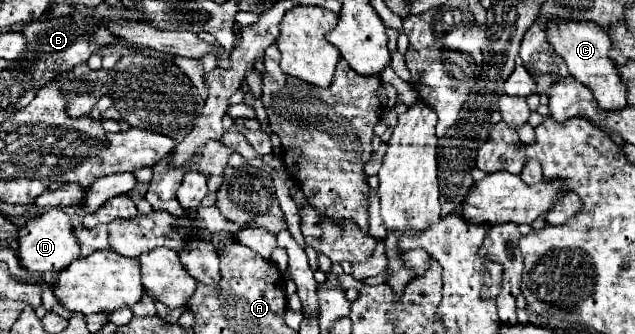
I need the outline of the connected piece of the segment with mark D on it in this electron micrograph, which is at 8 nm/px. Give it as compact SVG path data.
M59 207L27 219L27 223L19 231L17 243L19 243L19 247L17 247L19 265L27 271L39 271L39 273L61 271L79 257L79 243L71 229L71 217L67 213L63 213L63 209L59 209Z

